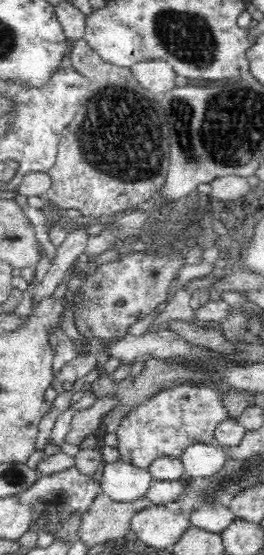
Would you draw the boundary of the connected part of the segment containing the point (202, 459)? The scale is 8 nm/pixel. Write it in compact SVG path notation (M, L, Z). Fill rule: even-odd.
M204 443L192 444L181 457L185 474L191 478L214 476L229 460L219 446Z

